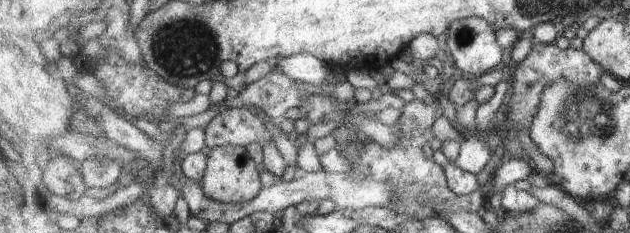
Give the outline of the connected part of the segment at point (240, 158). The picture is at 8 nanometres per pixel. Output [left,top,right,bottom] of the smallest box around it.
[203,146,262,204]

